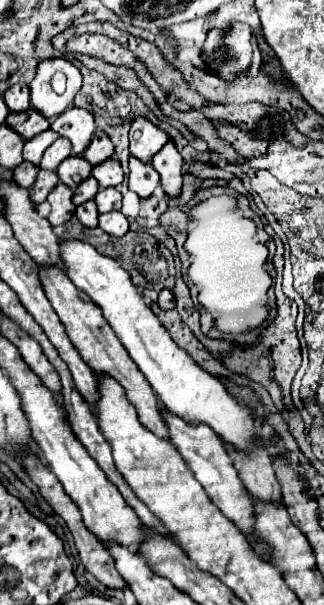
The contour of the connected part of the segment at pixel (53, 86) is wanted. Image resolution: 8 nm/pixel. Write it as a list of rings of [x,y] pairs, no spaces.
[[[46,58],[36,66],[36,76],[30,82],[32,108],[42,112],[46,118],[54,118],[60,112],[64,112],[64,108],[68,108],[72,104],[80,86],[82,86],[82,74],[70,60],[66,60],[66,58]]]

